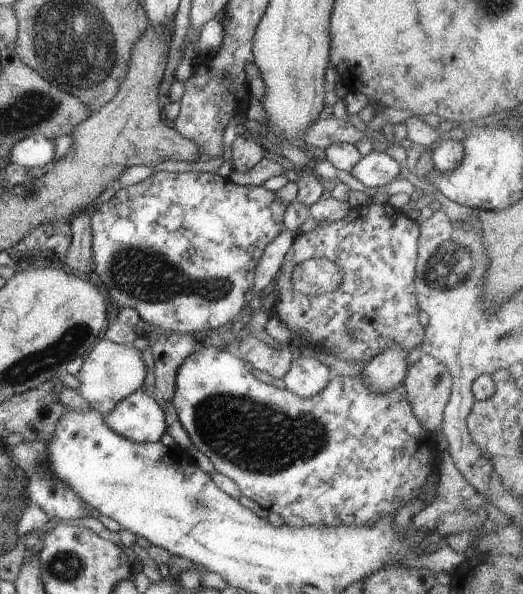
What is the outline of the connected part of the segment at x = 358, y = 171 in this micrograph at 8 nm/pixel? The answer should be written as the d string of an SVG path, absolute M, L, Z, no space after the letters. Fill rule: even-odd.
M369 152L349 170L365 187L380 187L401 176L399 163L386 153Z

